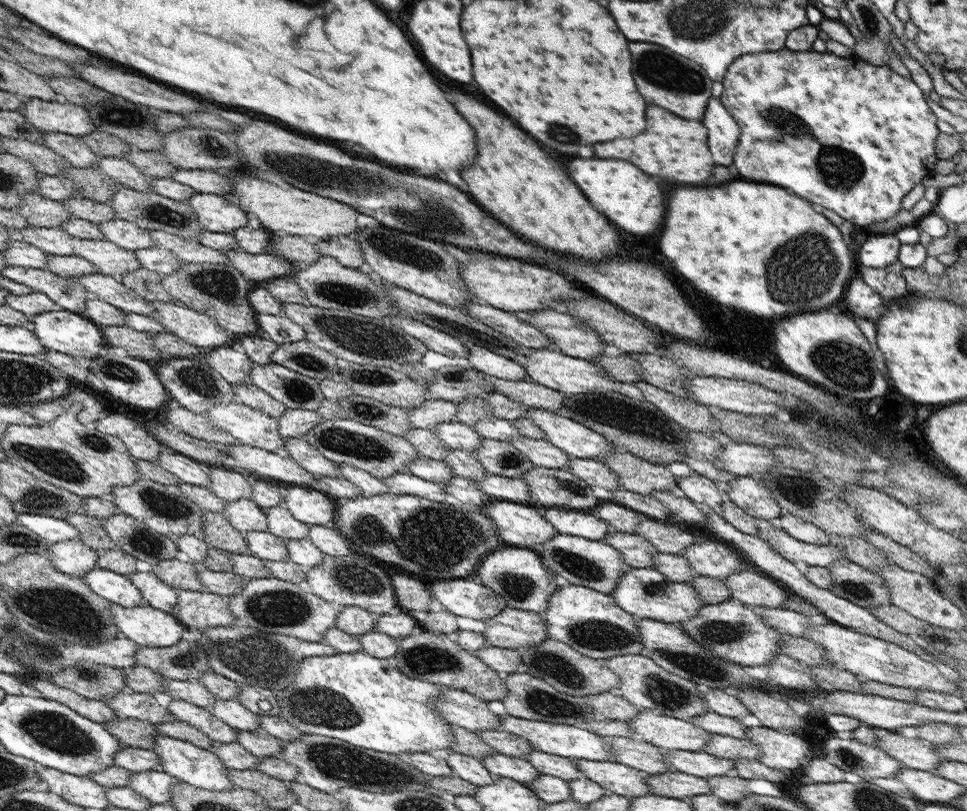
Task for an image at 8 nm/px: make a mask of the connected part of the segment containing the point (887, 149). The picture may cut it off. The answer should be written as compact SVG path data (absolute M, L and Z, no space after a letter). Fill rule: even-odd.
M783 48L774 52L739 56L727 67L720 82L723 90L718 99L731 118L735 119L740 130L735 154L733 154L733 166L739 170L739 174L753 182L781 186L808 202L827 208L827 210L833 210L835 214L853 225L866 228L871 222L891 218L900 209L901 198L920 183L923 177L928 177L933 173L933 166L938 159L935 156L934 142L940 133L935 126L936 118L925 103L921 90L912 82L911 78L898 76L888 66L874 66L856 57L843 58L830 53L810 50L800 52Z

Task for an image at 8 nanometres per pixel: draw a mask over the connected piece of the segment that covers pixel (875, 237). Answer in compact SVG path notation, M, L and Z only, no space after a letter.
M870 234L856 254L860 265L883 268L897 261L899 240L893 234Z

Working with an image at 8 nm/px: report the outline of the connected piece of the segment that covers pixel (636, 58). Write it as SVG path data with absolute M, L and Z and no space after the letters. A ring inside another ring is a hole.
M629 42L629 52L633 82L645 102L661 106L685 120L701 120L705 102L711 96L709 90L713 83L703 68L657 44Z

